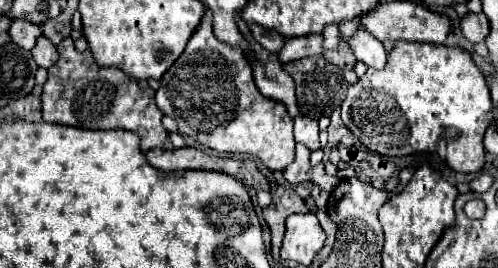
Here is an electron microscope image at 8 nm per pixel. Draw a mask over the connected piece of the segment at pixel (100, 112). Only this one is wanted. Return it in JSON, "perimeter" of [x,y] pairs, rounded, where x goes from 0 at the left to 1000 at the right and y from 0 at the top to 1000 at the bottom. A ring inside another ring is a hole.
{"perimeter":[[[129,142],[116,164],[116,231],[96,254],[96,306],[88,313],[84,343],[84,425],[92,455],[108,463],[133,463],[153,478],[177,478],[177,485],[261,485],[281,507],[281,552],[293,567],[301,552],[325,552],[345,560],[345,530],[337,515],[337,493],[325,470],[325,418],[309,381],[309,336],[297,321],[293,299],[269,299],[257,276],[249,276],[237,254],[205,254],[185,224],[185,201],[157,194],[149,179],[145,142]]]}

